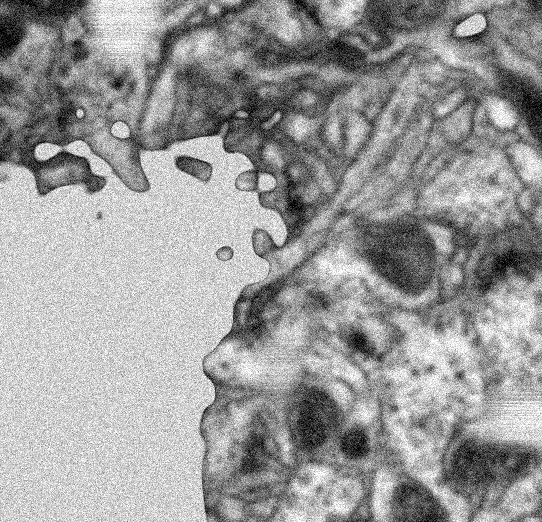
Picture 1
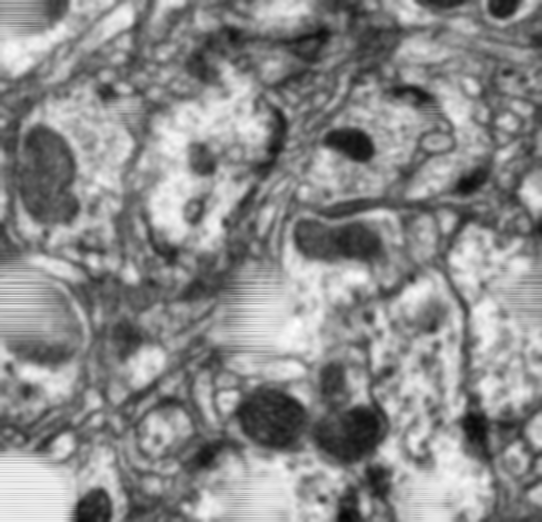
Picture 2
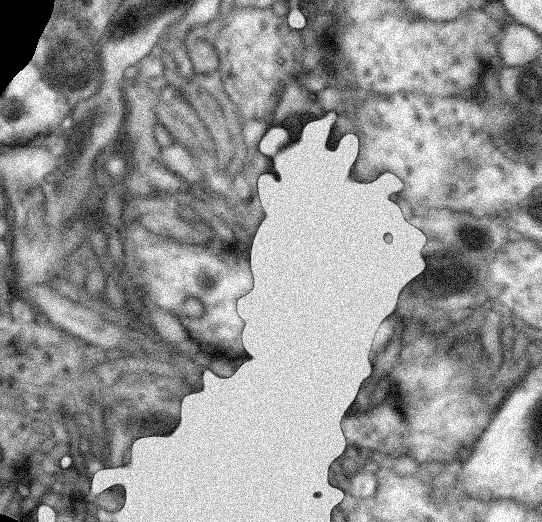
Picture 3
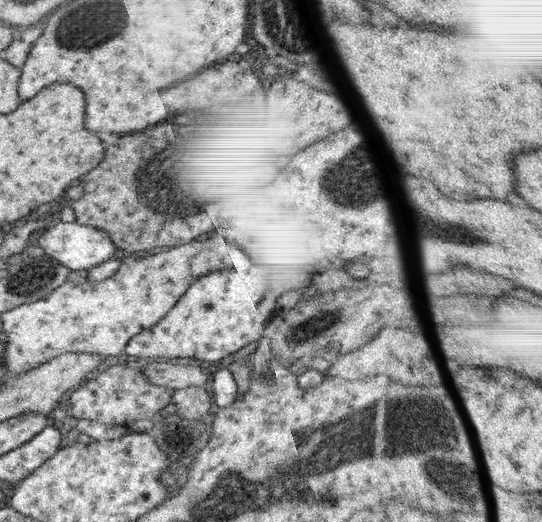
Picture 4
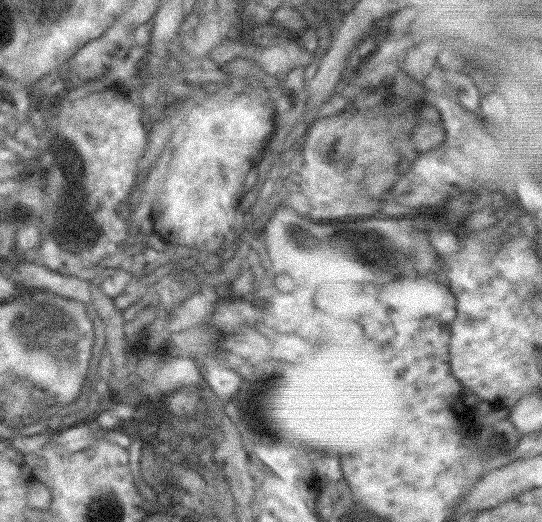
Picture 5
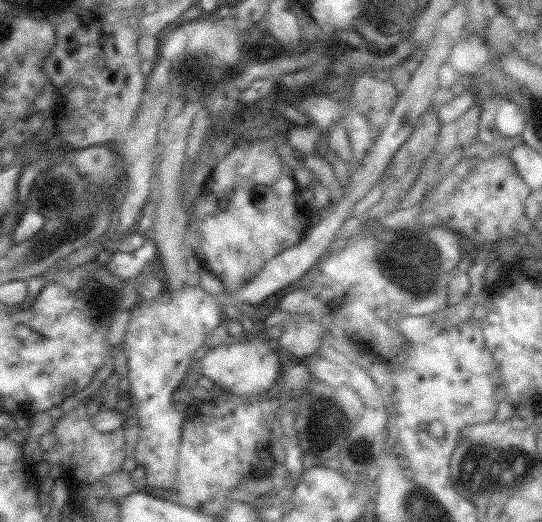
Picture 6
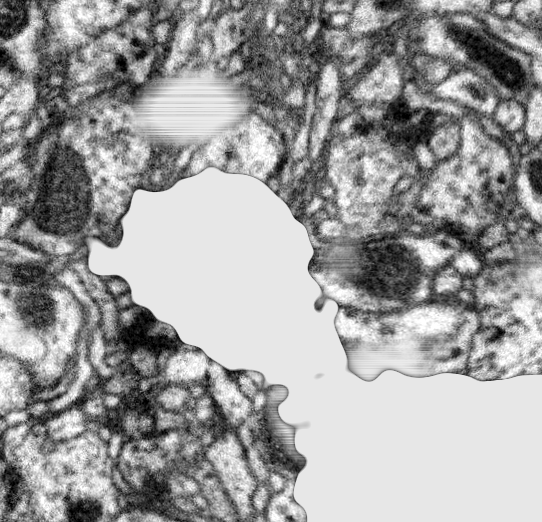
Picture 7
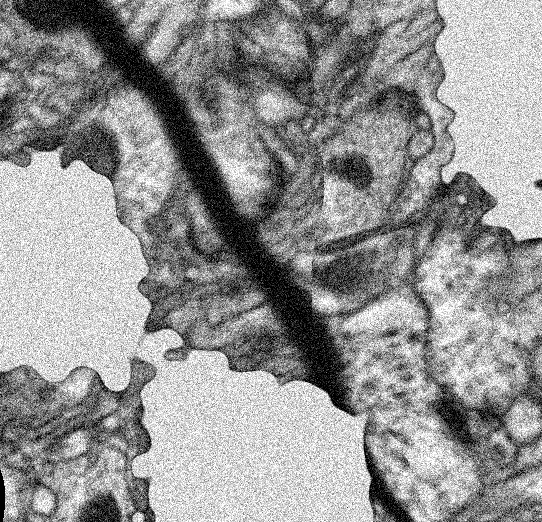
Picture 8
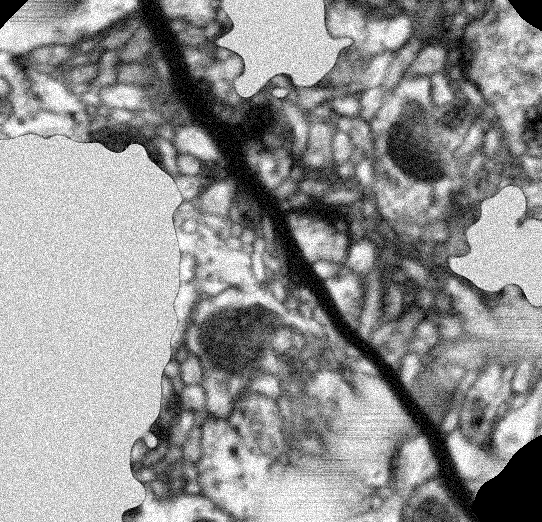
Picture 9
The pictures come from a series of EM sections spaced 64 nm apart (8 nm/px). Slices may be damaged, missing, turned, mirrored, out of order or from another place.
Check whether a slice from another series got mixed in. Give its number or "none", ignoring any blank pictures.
4

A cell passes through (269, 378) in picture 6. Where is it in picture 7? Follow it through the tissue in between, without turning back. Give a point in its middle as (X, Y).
(209, 367)

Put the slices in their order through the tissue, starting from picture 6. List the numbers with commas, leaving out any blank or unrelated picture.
6, 1, 3, 9, 7, 5, 8, 2

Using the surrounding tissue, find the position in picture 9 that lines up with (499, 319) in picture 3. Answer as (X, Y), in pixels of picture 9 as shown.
(85, 93)

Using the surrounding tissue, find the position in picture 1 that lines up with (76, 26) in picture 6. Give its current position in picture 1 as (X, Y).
(82, 32)

